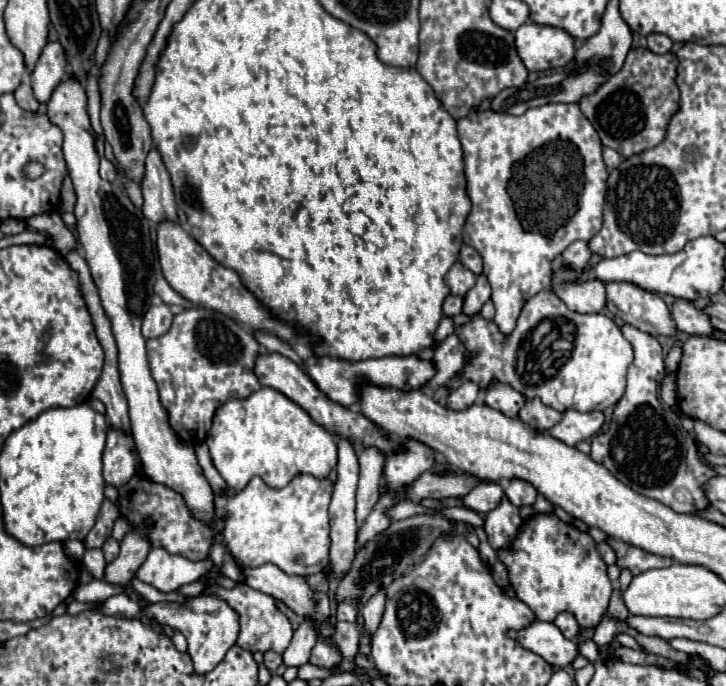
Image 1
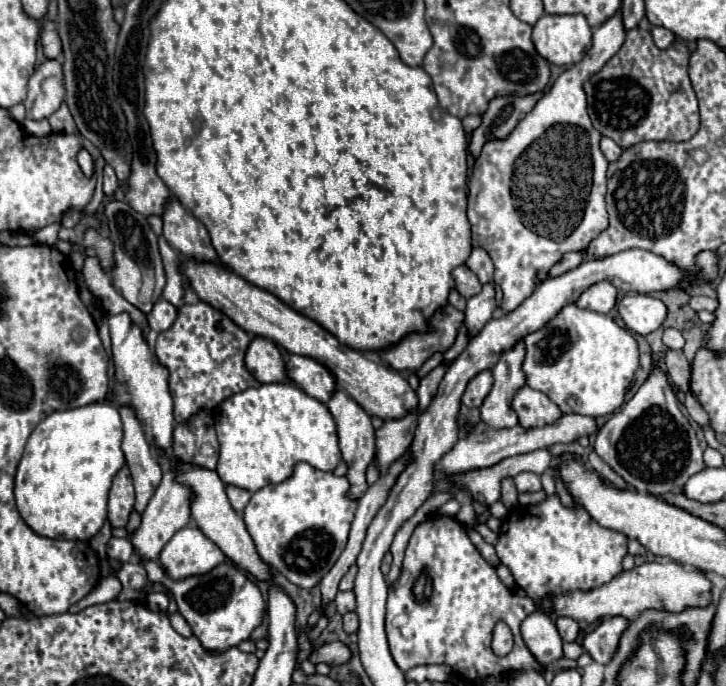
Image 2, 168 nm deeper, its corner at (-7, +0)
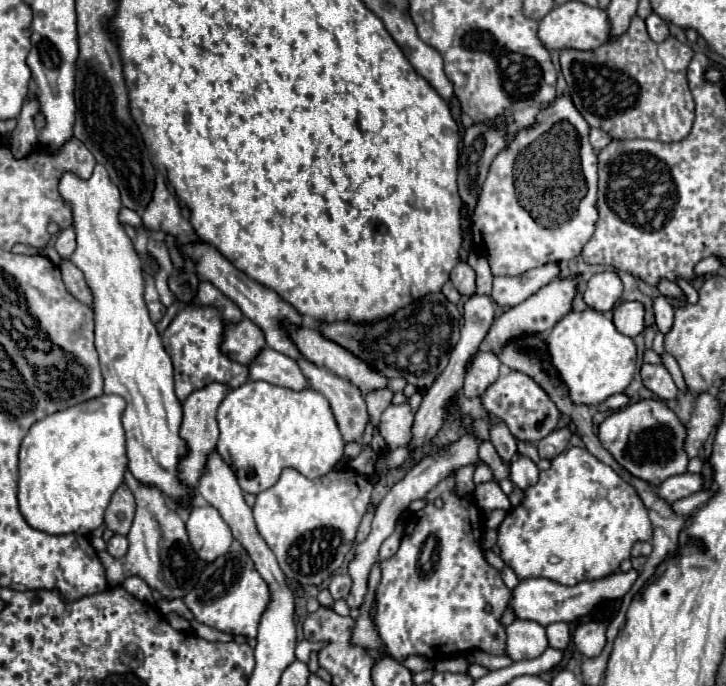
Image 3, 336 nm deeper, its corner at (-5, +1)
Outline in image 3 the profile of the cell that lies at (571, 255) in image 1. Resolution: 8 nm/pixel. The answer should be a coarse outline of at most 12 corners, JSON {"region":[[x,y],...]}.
{"region":[[545,264],[521,276],[497,276],[491,298],[517,306],[557,278],[559,266]]}

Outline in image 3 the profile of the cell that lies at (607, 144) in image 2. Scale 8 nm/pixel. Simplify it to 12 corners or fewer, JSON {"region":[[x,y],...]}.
{"region":[[591,128],[589,142],[599,152],[611,138],[597,128]]}

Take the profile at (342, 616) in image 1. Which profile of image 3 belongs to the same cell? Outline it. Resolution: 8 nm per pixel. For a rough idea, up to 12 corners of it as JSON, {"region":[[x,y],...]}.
{"region":[[335,574],[329,584],[333,598],[347,598],[351,578]]}

